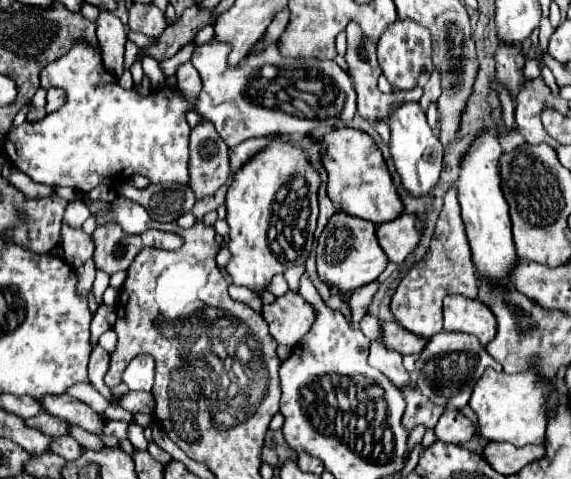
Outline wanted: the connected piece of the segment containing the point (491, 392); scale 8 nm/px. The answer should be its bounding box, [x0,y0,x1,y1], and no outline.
[470,368,552,446]

